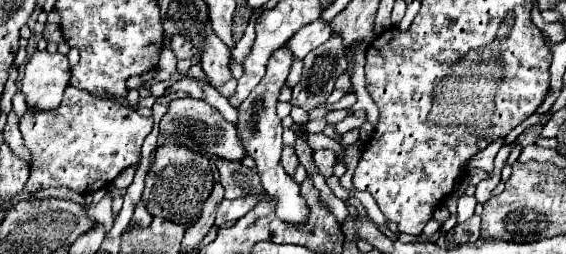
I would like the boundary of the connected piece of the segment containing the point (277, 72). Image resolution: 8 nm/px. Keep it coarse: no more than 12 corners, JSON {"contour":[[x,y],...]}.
{"contour":[[277,49],[237,109],[237,135],[255,159],[279,219],[303,225],[309,207],[281,167],[275,103],[291,69]]}

